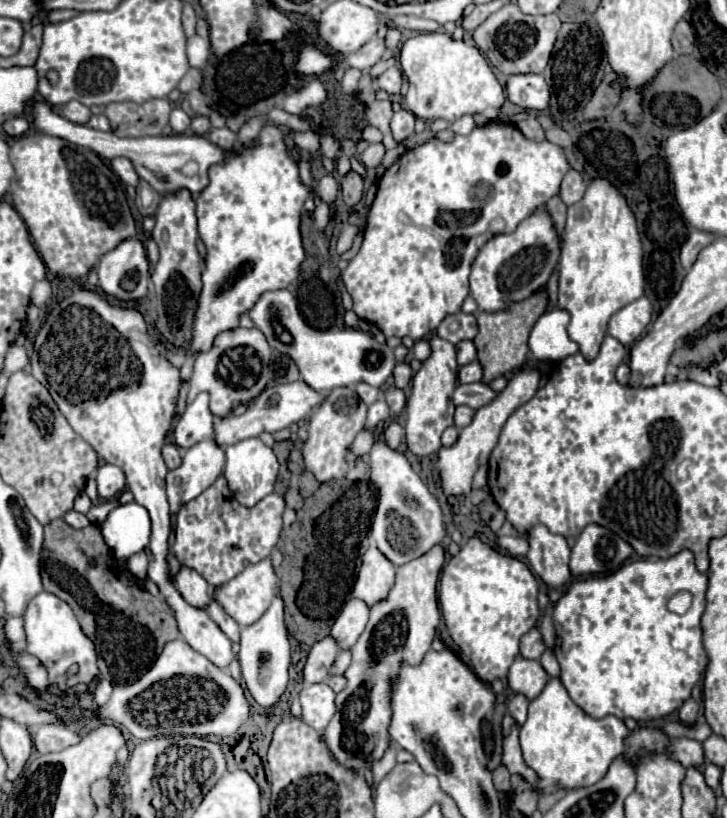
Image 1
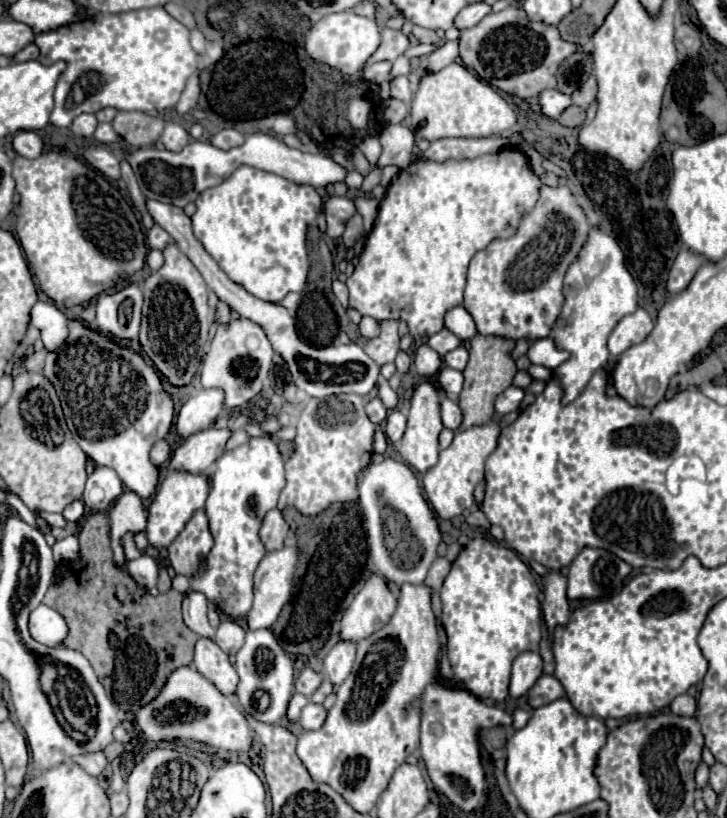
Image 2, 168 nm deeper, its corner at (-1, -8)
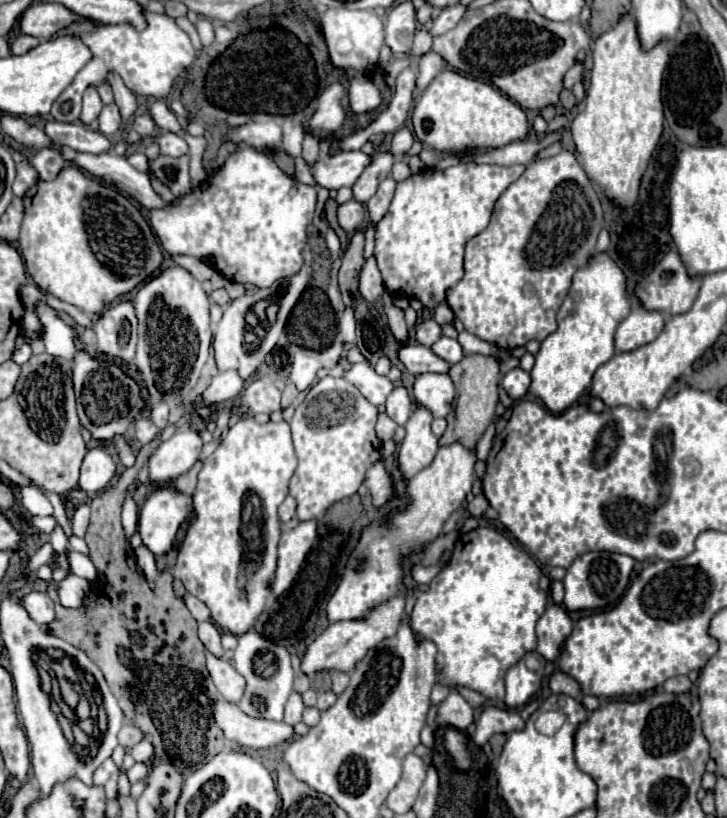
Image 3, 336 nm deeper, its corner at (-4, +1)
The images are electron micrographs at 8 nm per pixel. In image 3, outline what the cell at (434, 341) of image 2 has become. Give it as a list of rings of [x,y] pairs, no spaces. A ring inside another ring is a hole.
[[[427,319],[427,321],[423,321],[423,323],[417,327],[417,341],[419,341],[421,345],[431,347],[441,335],[443,335],[443,329],[441,329],[441,325],[439,325],[435,319]]]

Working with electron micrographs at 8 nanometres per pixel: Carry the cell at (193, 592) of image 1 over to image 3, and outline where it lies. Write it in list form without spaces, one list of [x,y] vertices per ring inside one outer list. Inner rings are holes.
[[[201,621],[199,623],[199,639],[203,641],[203,645],[207,647],[207,651],[211,651],[213,655],[223,657],[223,647],[221,647],[221,639],[219,639],[219,629],[213,621]]]

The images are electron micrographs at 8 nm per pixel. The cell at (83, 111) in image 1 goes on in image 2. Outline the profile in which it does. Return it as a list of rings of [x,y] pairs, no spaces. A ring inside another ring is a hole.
[[[80,114],[80,116],[76,116],[76,120],[72,122],[70,130],[72,130],[76,136],[90,138],[90,136],[94,134],[94,130],[96,130],[96,124],[98,124],[98,120],[96,120],[94,114]]]

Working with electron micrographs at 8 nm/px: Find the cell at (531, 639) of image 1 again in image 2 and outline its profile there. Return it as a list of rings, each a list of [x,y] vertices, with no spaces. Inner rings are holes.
[[[522,652],[514,664],[512,664],[512,674],[510,674],[510,698],[516,700],[524,696],[536,680],[542,676],[542,658],[538,652]]]

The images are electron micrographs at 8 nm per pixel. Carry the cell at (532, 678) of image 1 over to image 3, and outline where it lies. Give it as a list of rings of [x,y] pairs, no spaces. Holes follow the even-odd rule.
[[[555,671],[549,679],[549,689],[553,693],[565,693],[565,695],[571,695],[575,699],[579,699],[581,691],[579,691],[579,683],[575,679],[571,679],[569,675],[561,673],[561,671]]]

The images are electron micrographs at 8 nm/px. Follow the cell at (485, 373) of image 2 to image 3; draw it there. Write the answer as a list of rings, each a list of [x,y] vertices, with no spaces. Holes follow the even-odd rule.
[[[465,355],[459,363],[451,365],[449,377],[457,389],[457,397],[453,403],[453,413],[447,417],[449,425],[445,435],[441,437],[443,443],[461,441],[465,447],[475,447],[475,443],[481,439],[483,431],[491,423],[497,403],[499,403],[499,383],[501,383],[501,371],[499,371],[499,359],[493,355]]]

